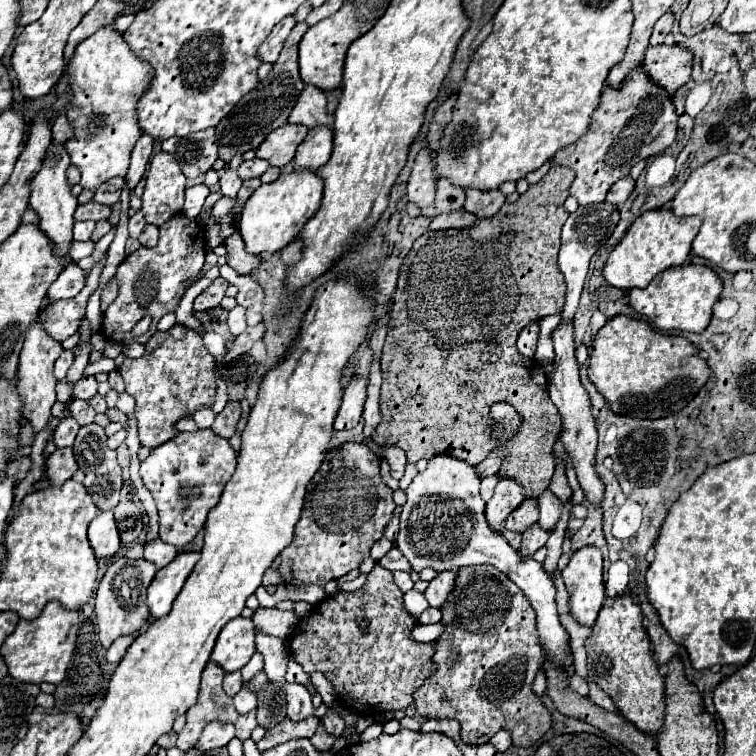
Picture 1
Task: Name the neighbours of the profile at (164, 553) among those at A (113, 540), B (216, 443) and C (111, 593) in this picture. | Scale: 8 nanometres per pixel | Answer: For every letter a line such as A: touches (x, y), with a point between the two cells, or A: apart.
A: apart
B: touches (168, 543)
C: touches (151, 562)

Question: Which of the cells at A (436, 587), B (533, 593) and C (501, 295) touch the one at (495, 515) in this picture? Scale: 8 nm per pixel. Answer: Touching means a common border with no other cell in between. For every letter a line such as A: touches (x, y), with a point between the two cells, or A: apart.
A: apart
B: touches (487, 521)
C: touches (517, 483)

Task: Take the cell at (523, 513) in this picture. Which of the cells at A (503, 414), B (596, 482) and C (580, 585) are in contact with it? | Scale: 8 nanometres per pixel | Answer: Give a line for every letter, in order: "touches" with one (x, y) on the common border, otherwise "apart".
A: apart
B: apart
C: apart

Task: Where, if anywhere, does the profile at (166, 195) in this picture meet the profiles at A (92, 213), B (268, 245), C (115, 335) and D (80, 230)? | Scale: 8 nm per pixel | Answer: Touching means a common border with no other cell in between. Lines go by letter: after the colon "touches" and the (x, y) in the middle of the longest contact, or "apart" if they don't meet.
A: apart
B: apart
C: touches (170, 217)
D: apart

